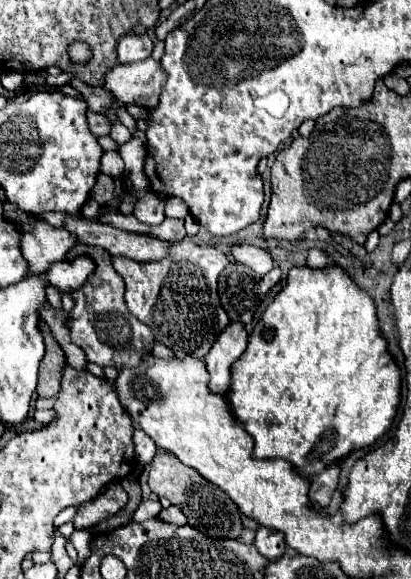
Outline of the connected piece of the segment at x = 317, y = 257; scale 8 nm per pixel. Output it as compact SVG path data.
M312 248L310 252L308 252L308 266L310 268L324 268L326 266L326 260L328 260L328 256L322 252L322 250L318 250L318 248Z

